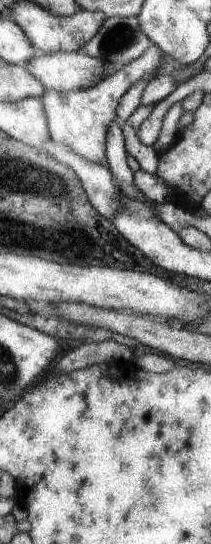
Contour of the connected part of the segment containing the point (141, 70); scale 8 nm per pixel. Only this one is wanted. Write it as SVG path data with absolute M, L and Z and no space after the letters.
M150 42L150 45L142 51L140 57L132 59L130 63L121 65L113 74L106 79L102 79L98 85L84 89L84 91L66 91L58 93L54 89L45 89L40 97L43 105L44 115L46 116L49 138L56 143L64 143L70 147L70 151L78 153L86 161L106 165L106 129L116 118L116 104L120 96L136 81L142 79L142 75L150 75L152 69L160 67L160 61L164 59L162 51Z

